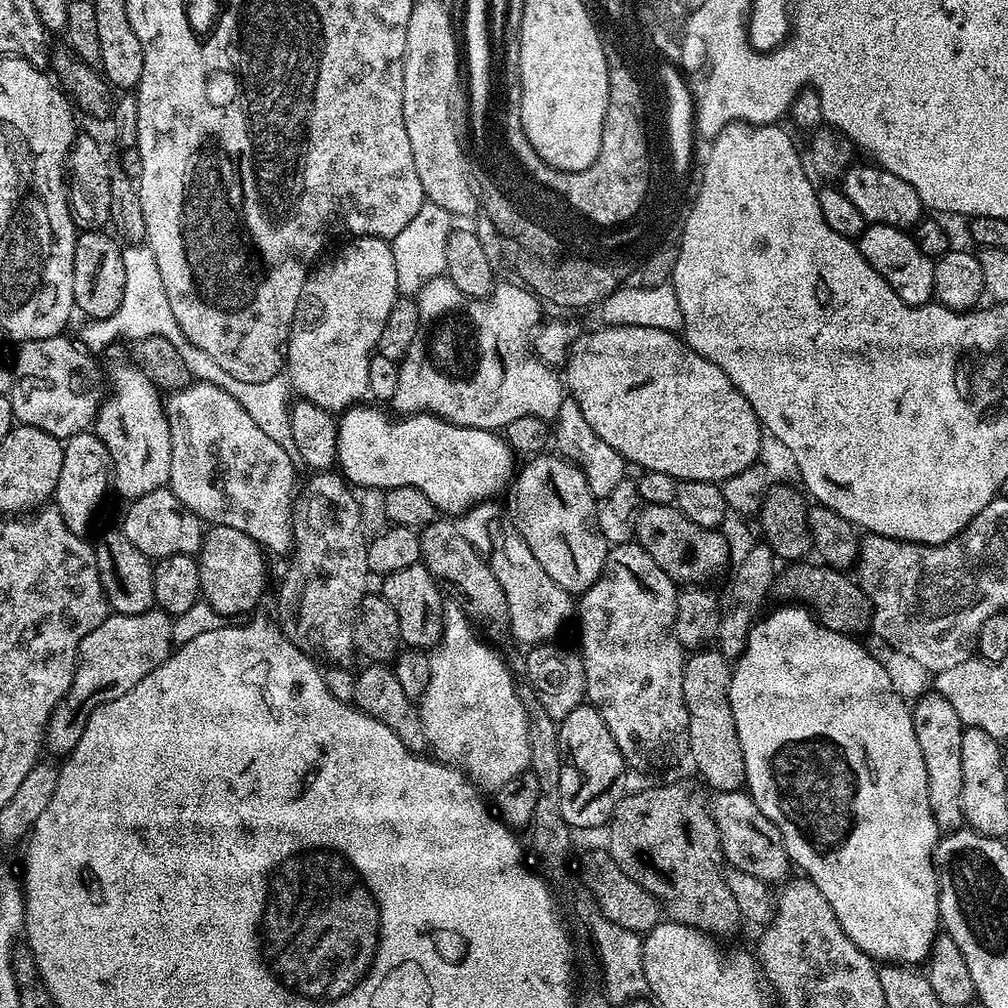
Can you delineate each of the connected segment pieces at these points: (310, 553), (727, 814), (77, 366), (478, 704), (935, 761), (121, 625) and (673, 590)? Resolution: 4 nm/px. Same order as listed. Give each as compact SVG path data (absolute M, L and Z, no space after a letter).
M320 470L309 476L312 477L305 484L303 481L292 506L295 547L290 556L292 561L284 572L284 581L280 584L275 619L280 631L296 648L316 658L325 656L328 662L340 666L347 661L344 659L348 655L353 655L356 616L360 613L362 598L369 591L368 546L364 524L360 521L360 504L355 496L357 493L343 475L336 470Z
M730 790L715 793L710 800L710 811L714 818L714 826L718 826L723 859L731 867L746 874L754 874L754 878L765 880L769 886L775 885L775 880L784 882L789 879L790 861L782 834L778 826L774 826L774 822L770 822L770 818L766 818L766 814L758 810L754 798L749 796L747 791Z
M67 335L25 340L16 352L16 366L10 389L13 417L26 426L34 426L38 430L46 430L61 442L67 442L71 436L79 432L89 431L93 427L96 413L106 395L106 376L100 373L100 364L95 355L87 347L81 346L75 339L67 340Z
M460 606L444 609L444 632L431 649L430 682L418 701L422 726L426 730L428 748L441 761L459 766L481 789L497 790L516 775L529 771L530 730L528 715L516 692L516 680L508 664L475 632L473 621Z
M928 690L911 705L912 721L914 722L914 738L918 738L918 750L922 750L922 762L926 762L926 778L930 794L930 810L934 814L934 822L941 833L959 832L965 827L964 811L962 810L962 734L963 724L950 702L940 692Z
M159 610L125 616L109 614L101 624L94 626L94 630L90 630L90 634L86 634L86 638L82 638L72 689L48 720L47 751L57 752L60 758L67 757L74 746L78 746L78 738L82 738L82 730L86 730L86 722L90 722L94 710L134 690L150 670L168 660L174 651L172 624L173 617Z
M618 544L609 547L608 557L604 563L602 574L579 597L578 600L578 620L580 616L580 648L579 655L584 662L584 673L586 674L586 700L592 707L597 708L602 714L602 722L614 734L614 742L618 742L618 750L622 750L622 758L629 769L637 768L640 772L660 772L663 768L672 768L680 759L685 759L688 752L688 711L684 701L684 691L682 690L682 674L684 673L684 661L686 659L685 649L680 647L676 641L676 597L678 595L678 585L676 581L670 579L664 573L662 566L646 554L646 550L639 544Z

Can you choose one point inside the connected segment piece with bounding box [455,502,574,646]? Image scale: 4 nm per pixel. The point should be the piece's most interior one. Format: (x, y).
(538, 609)

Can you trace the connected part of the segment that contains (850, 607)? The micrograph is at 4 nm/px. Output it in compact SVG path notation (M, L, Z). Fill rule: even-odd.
M789 563L785 567L788 569L784 573L781 571L775 581L775 595L780 595L781 601L807 606L821 624L844 636L856 638L867 633L872 627L872 603L859 583L853 577L851 580L843 571L827 567L823 563L808 563Z

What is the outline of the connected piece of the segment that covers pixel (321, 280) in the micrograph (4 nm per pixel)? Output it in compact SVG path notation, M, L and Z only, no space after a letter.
M358 236L349 241L325 264L317 263L311 269L298 298L292 335L286 345L286 376L291 391L299 399L314 402L314 406L322 406L333 414L343 413L345 408L361 403L369 395L370 358L377 351L382 326L386 326L386 318L390 318L390 310L398 298L398 274L394 270L391 243L377 236Z

